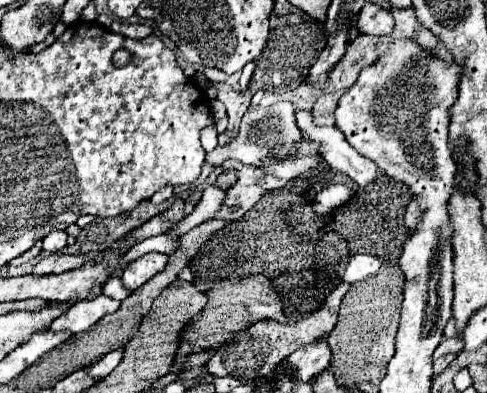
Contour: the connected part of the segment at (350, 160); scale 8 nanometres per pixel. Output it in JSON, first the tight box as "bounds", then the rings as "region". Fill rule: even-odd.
{"bounds":[295,111,379,189],"region":[[[299,111],[295,117],[301,133],[321,143],[321,155],[333,169],[349,175],[361,189],[377,179],[379,167],[375,161],[357,153],[345,139],[341,139],[341,131],[337,127],[315,127],[309,111]]]}

